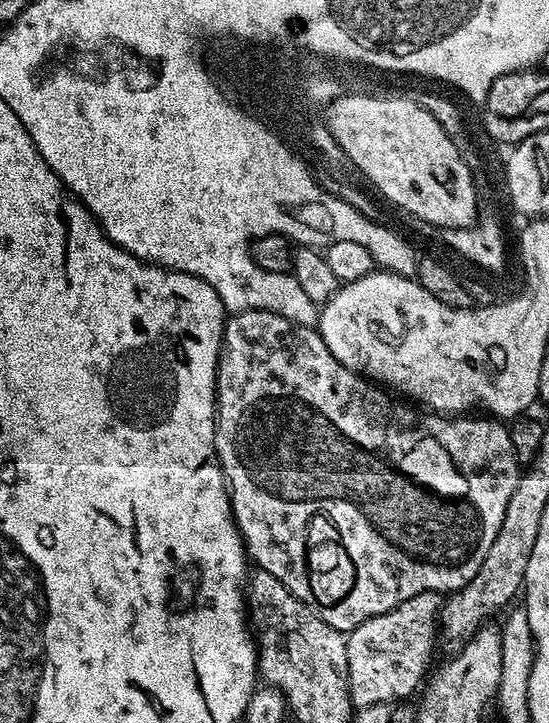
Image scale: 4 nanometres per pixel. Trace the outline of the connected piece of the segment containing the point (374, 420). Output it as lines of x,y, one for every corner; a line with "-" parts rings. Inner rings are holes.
262,310
237,312
227,317
224,341
220,343
220,361
216,363
216,460
224,471
232,502
232,517
236,520
240,537
244,539
251,563
259,571
270,574
276,573
276,560
280,560
280,568
284,568
284,560
288,560
288,556
296,556
296,564
304,564
304,560
300,560
300,556
304,556
304,552
300,552
300,536
304,536
304,520
308,520
308,512
316,512
316,508
324,508
324,512
332,512
332,516
336,516
336,524
340,524
340,530
344,531
344,543
352,547
357,568
368,564
368,560
363,560
361,556
368,556
364,541
372,536
372,532
348,532
348,528
368,528
368,516
376,516
376,524
380,524
380,516
400,516
400,524
404,524
404,532
400,532
400,536
404,536
404,556
400,556
400,540
396,540
396,564
392,564
392,568
384,568
384,592
376,592
376,588
380,588
380,580
372,580
372,576
360,574
356,592
352,592
352,596
348,596
348,600
336,608
336,612
332,612
332,608
324,612
322,622
345,634
354,631
362,622
388,612
423,592
454,594
466,586
466,582
478,574
478,566
482,566
482,558
486,558
486,550
490,550
490,542
494,542
494,534
498,534
498,526
502,526
502,518
506,518
510,494
514,494
514,486
518,486
520,481
522,465
516,460
509,429
501,421
481,418
476,414
424,414
428,416
420,416
416,420
417,409
399,402
404,403
381,385
342,366
338,358
330,354
326,342
315,327
307,328
-
356,542
362,542
365,549
361,551
361,548
357,548
-
388,572
392,572
392,596
388,596

